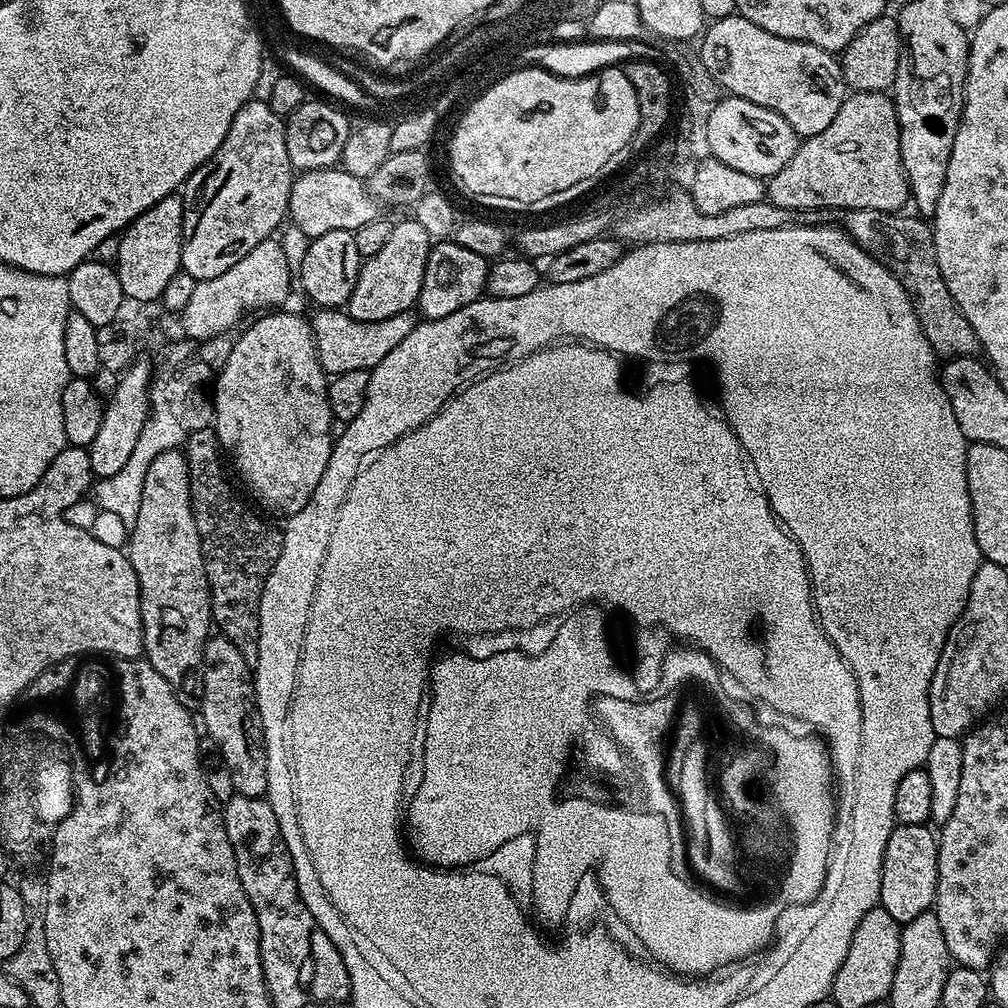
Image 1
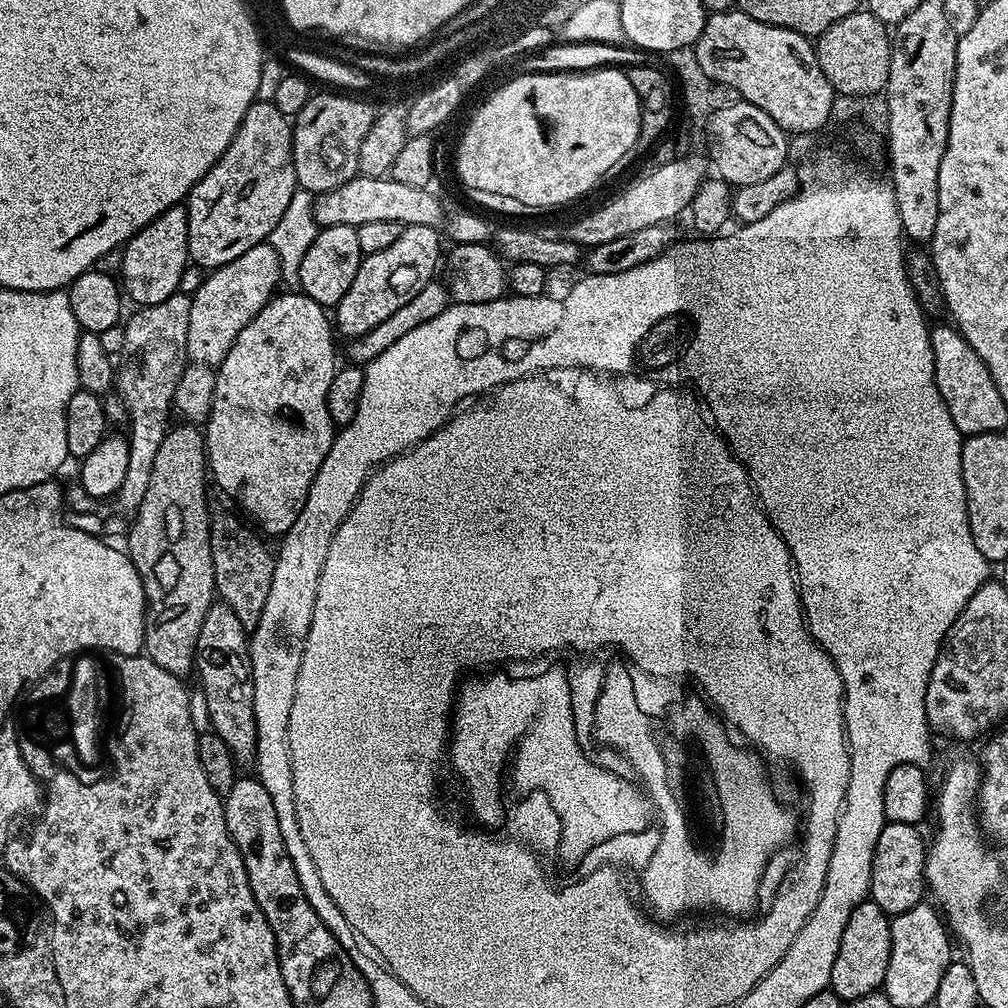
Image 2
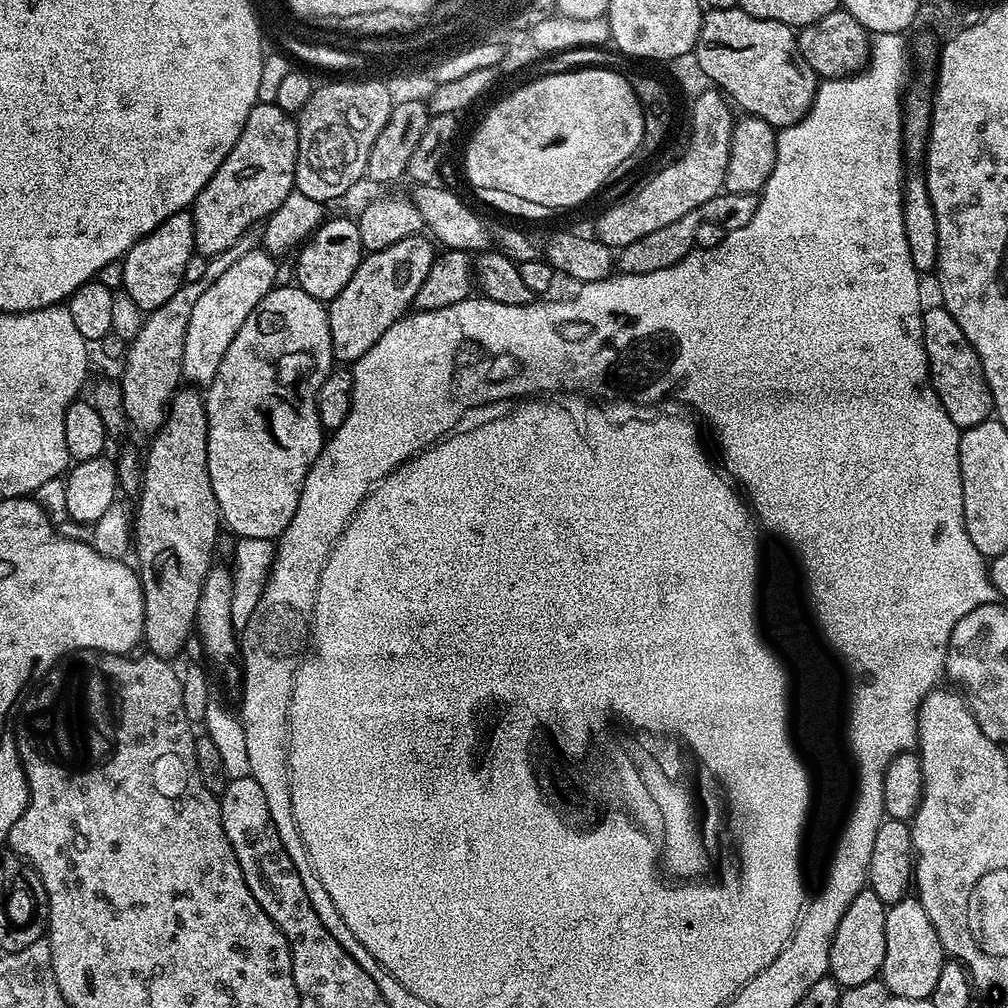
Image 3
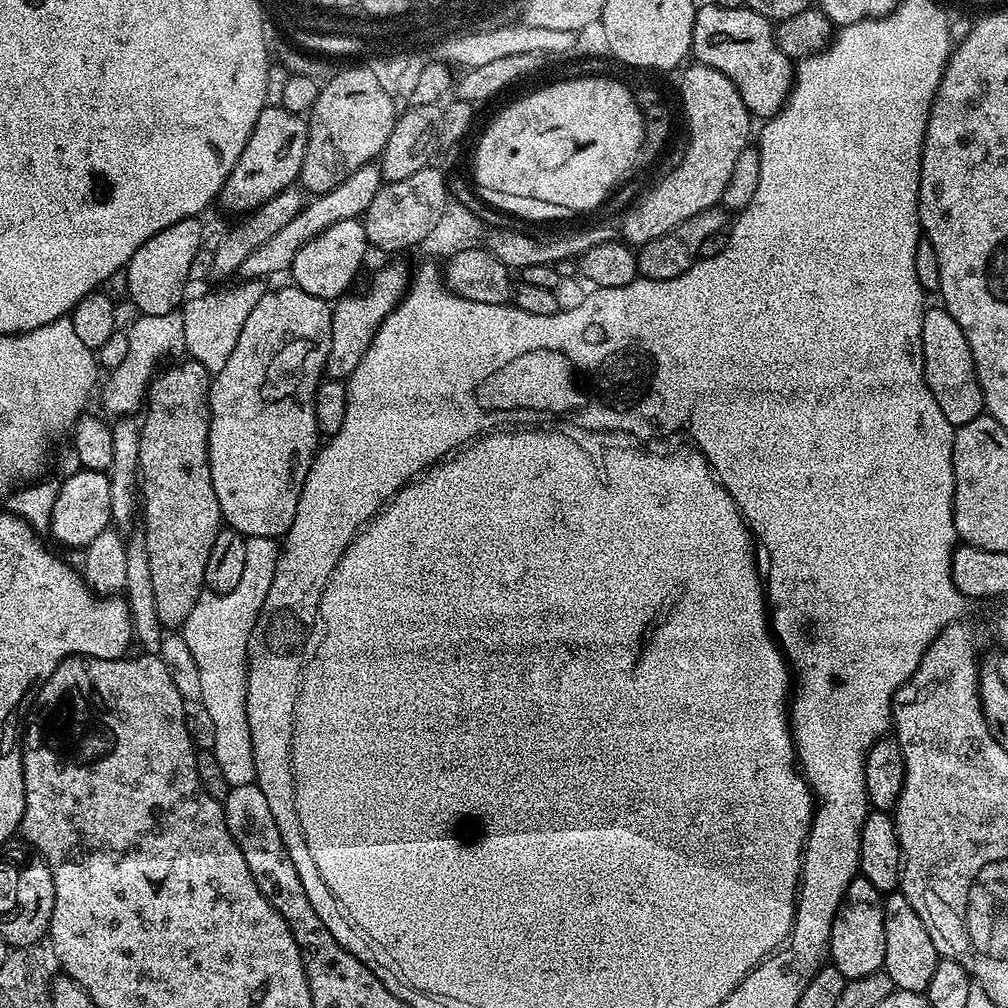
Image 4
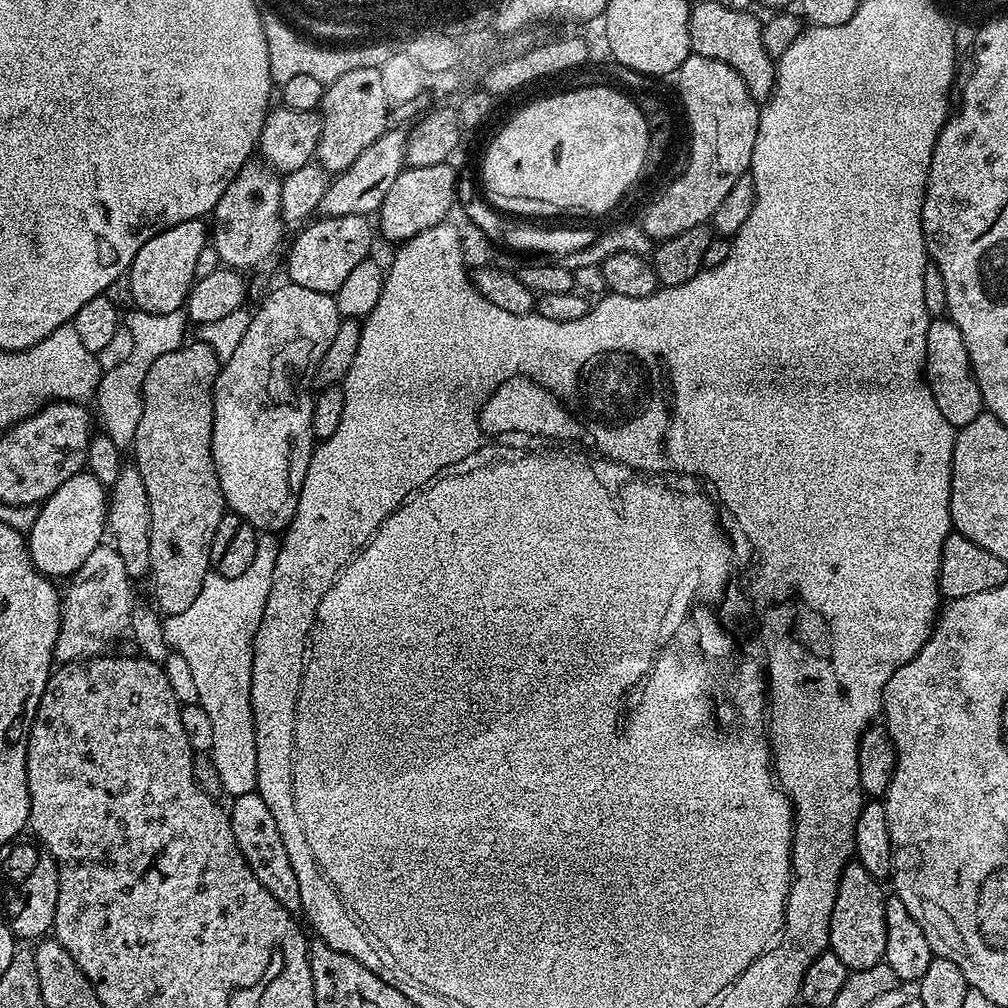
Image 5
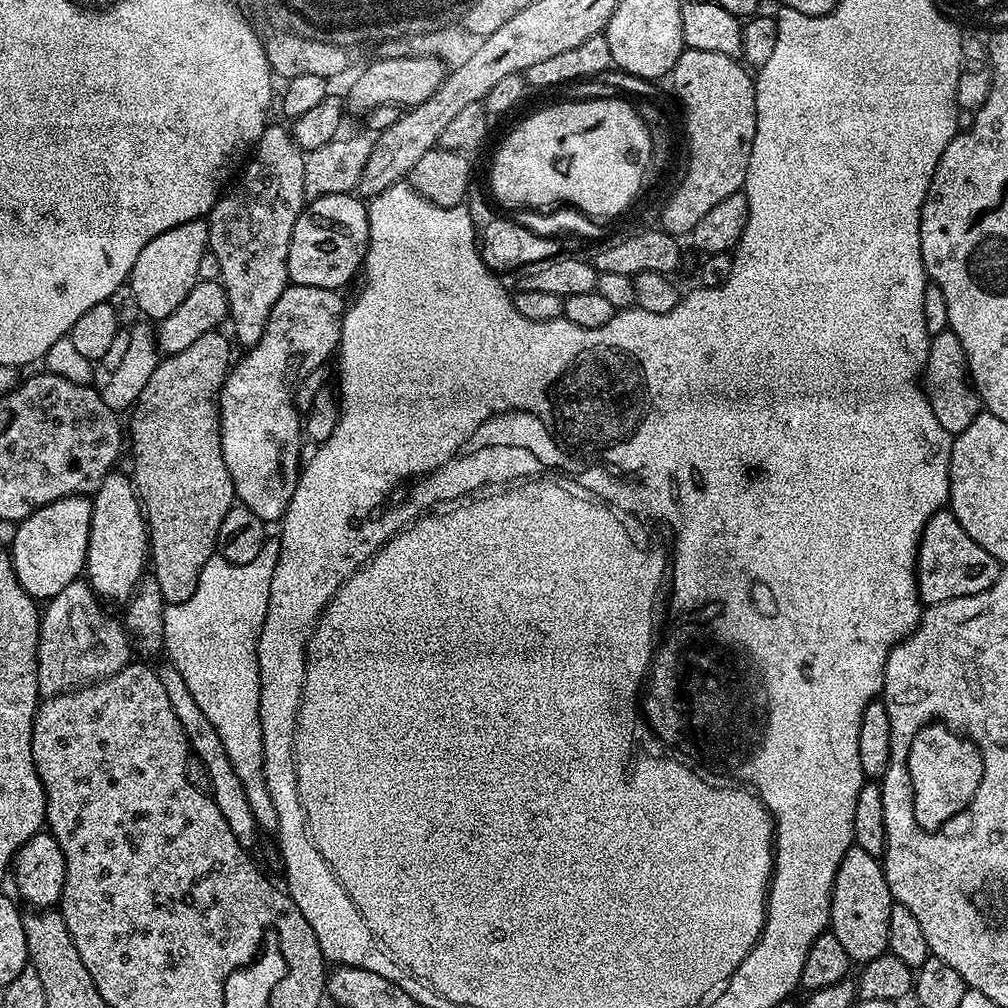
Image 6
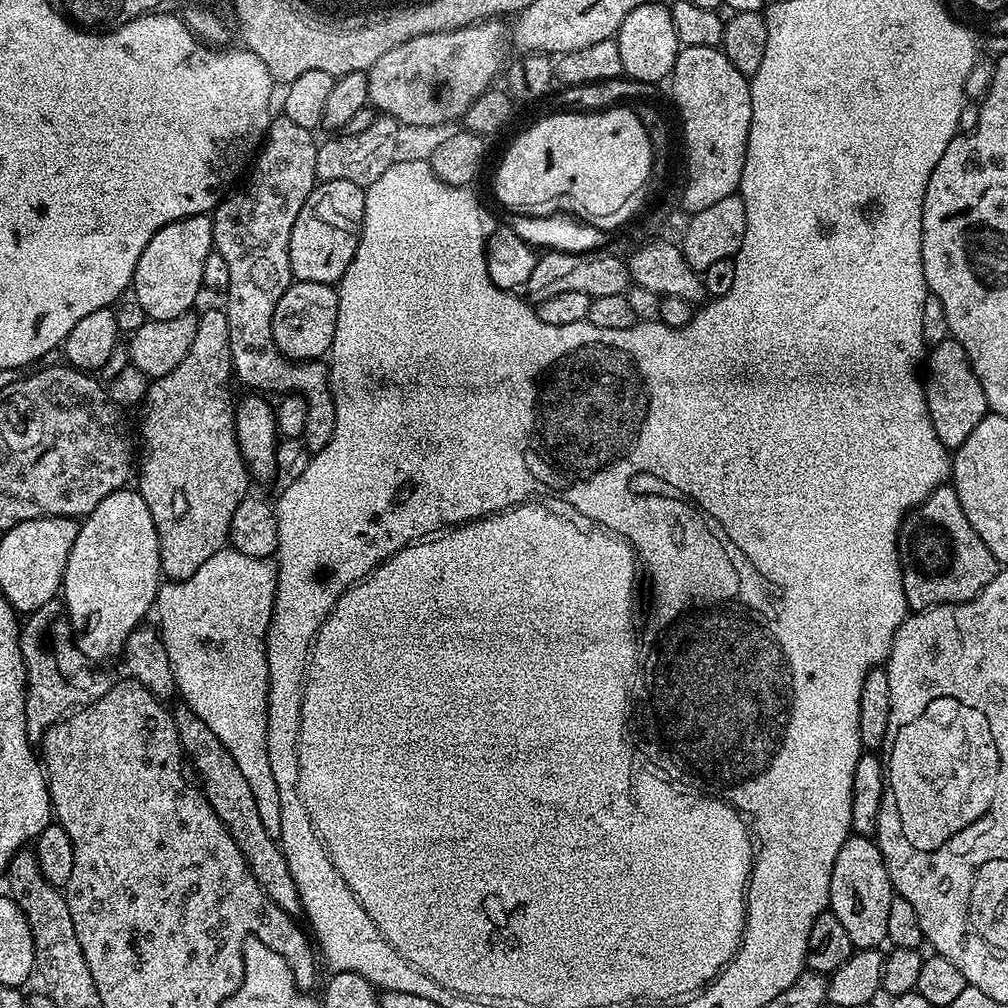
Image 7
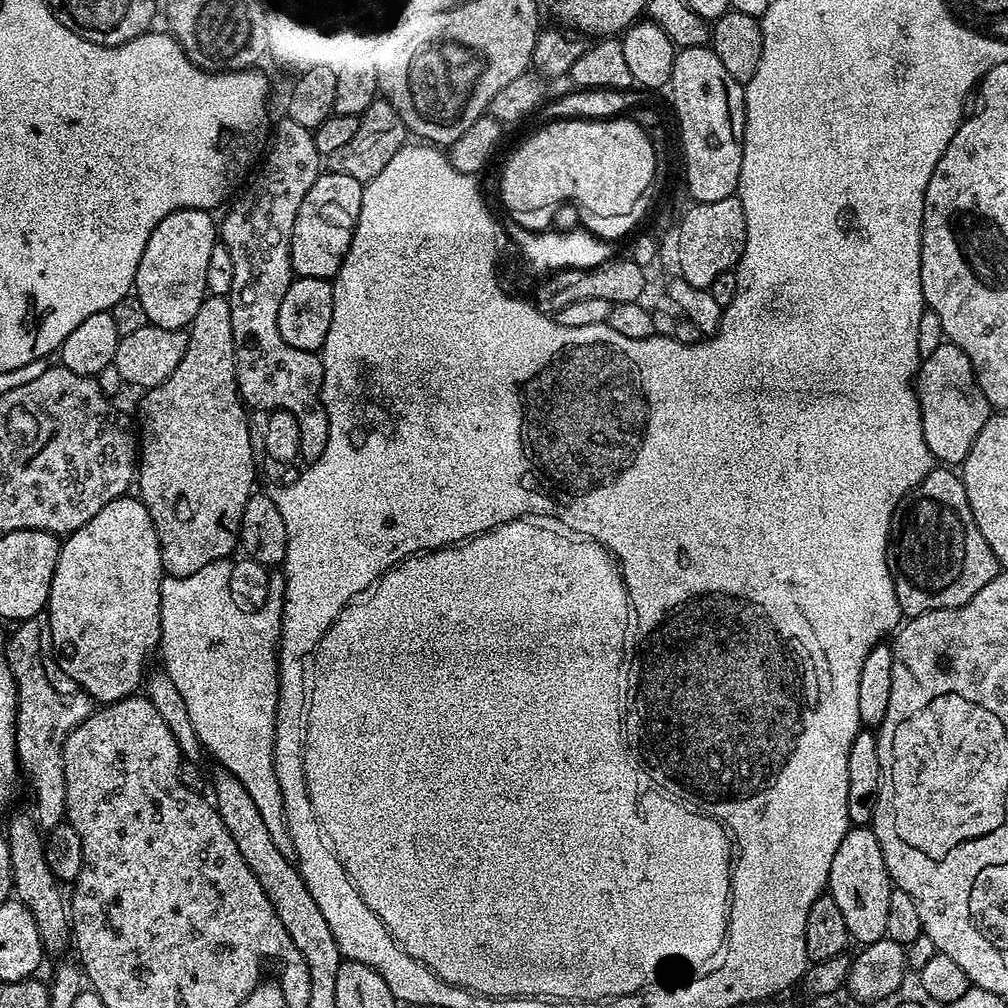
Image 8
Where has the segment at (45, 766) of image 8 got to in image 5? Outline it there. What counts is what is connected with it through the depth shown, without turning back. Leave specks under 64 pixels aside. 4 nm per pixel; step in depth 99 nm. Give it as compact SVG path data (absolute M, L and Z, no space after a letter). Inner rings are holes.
M112 546L96 548L90 558L82 562L80 569L72 573L67 584L68 593L63 593L60 606L58 638L52 651L60 664L74 664L78 660L91 660L101 655L111 640L129 631L134 605L133 577L126 574L126 562L122 562Z

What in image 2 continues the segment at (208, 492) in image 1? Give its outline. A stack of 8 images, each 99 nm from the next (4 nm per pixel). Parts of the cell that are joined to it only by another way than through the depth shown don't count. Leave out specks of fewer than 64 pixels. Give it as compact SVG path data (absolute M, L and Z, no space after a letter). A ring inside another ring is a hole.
M224 516L220 524L213 523L210 546L214 562L216 596L238 616L238 622L242 622L245 630L251 630L258 626L262 618L266 594L270 594L270 582L274 578L276 561L270 552L268 556L263 542L259 540L261 537L243 519L240 520Z

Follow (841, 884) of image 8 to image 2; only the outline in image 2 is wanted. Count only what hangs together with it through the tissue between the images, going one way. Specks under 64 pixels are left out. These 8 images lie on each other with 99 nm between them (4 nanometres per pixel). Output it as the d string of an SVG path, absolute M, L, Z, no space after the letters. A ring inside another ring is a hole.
M866 898L850 914L846 930L842 930L842 946L838 946L838 958L834 958L834 970L830 970L830 990L842 1002L857 1000L866 994L883 989L886 978L886 966L890 962L890 926L891 919L871 898Z

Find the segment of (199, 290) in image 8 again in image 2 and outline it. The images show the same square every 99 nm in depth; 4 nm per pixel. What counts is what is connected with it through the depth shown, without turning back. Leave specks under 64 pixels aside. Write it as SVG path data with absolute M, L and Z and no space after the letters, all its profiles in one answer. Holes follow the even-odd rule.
M178 203L170 210L158 214L154 222L150 222L145 228L138 230L138 234L128 239L122 251L124 257L118 276L127 299L129 296L136 306L166 302L166 298L180 291L182 270L186 270L190 263L187 207Z

